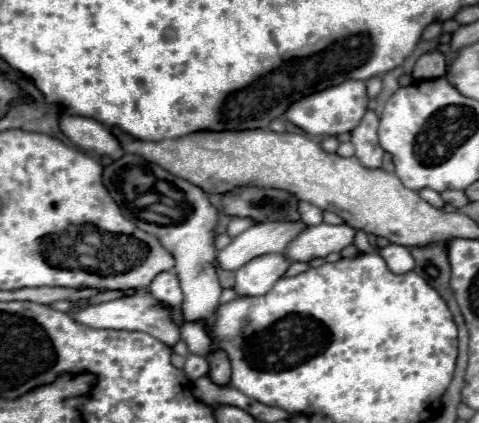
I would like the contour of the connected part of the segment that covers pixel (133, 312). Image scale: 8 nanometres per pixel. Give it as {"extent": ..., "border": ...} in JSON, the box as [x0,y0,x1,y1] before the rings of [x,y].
{"extent":[68,290,180,346],"border":[[[138,290],[134,296],[124,296],[118,300],[110,302],[100,302],[100,304],[88,304],[84,308],[76,308],[68,312],[78,324],[90,326],[90,328],[112,328],[112,330],[140,330],[148,332],[150,336],[162,340],[168,346],[174,346],[180,336],[178,328],[170,324],[170,316],[166,316],[166,308],[158,308],[158,300],[148,292],[148,290]]]}

